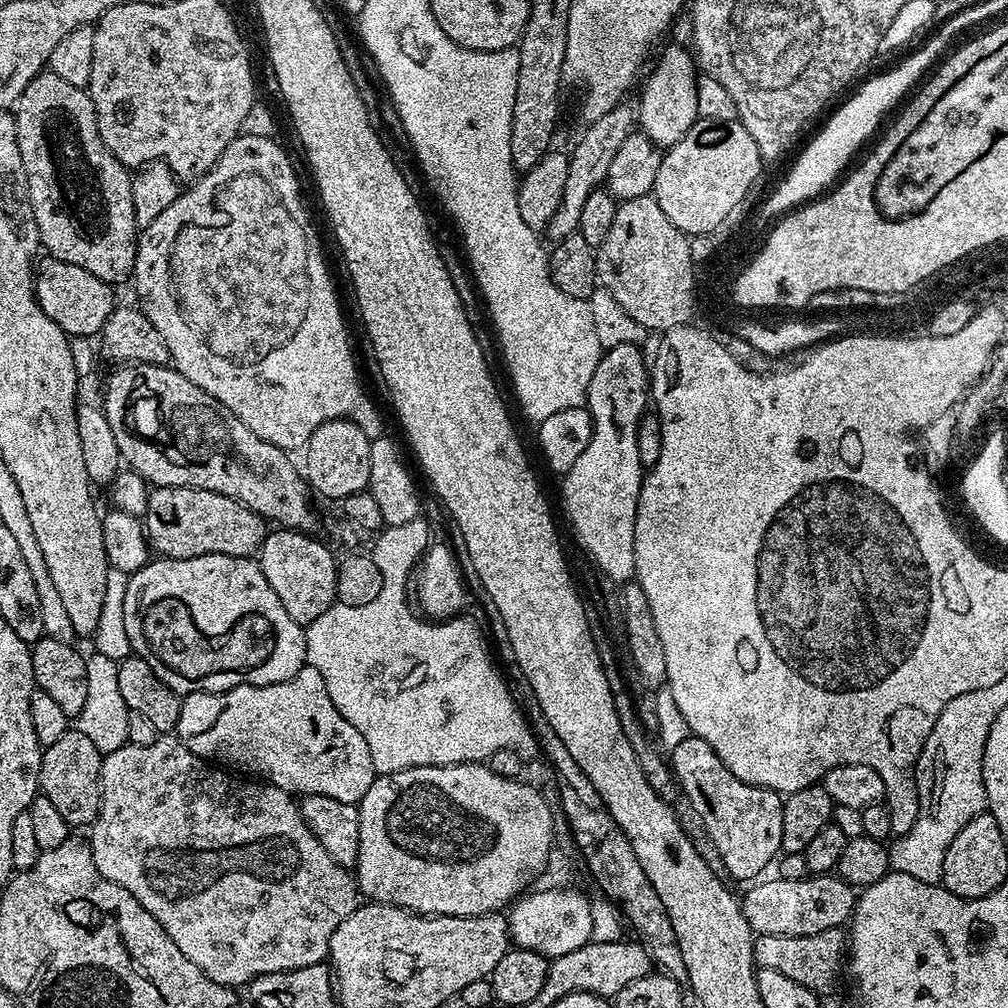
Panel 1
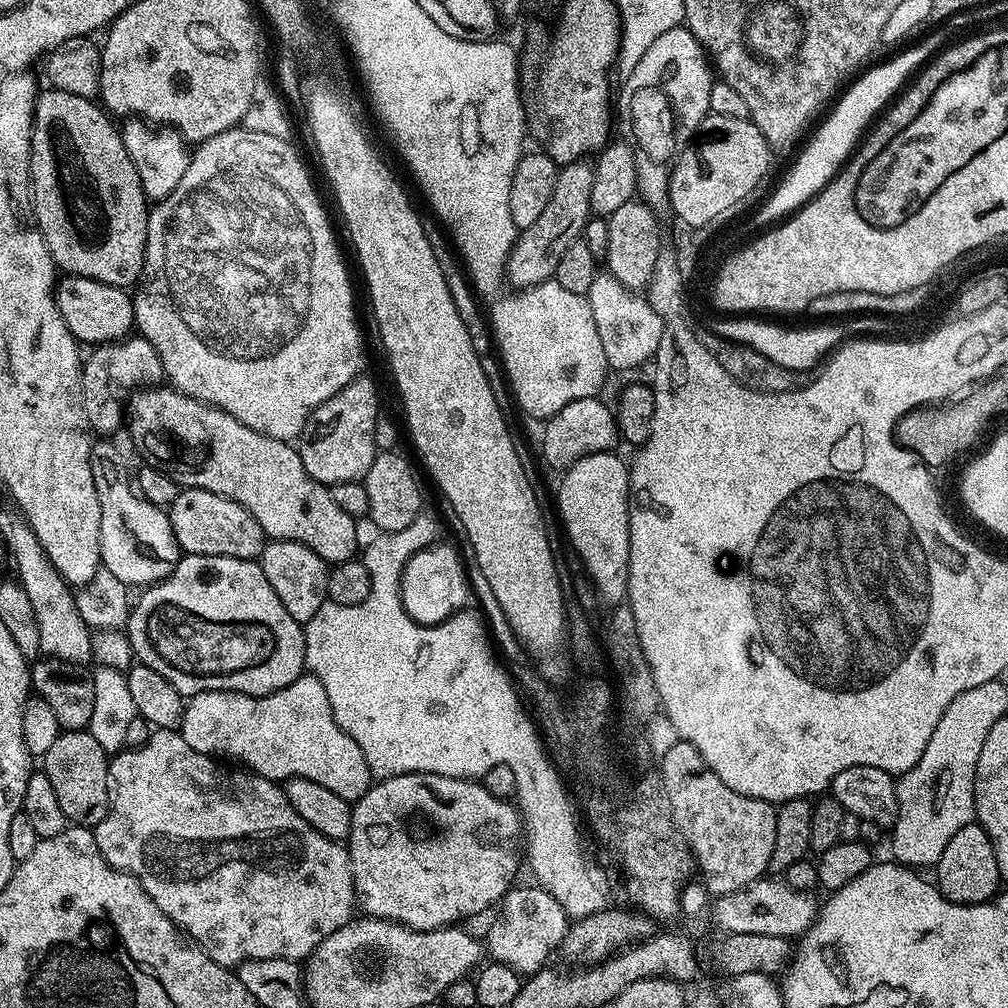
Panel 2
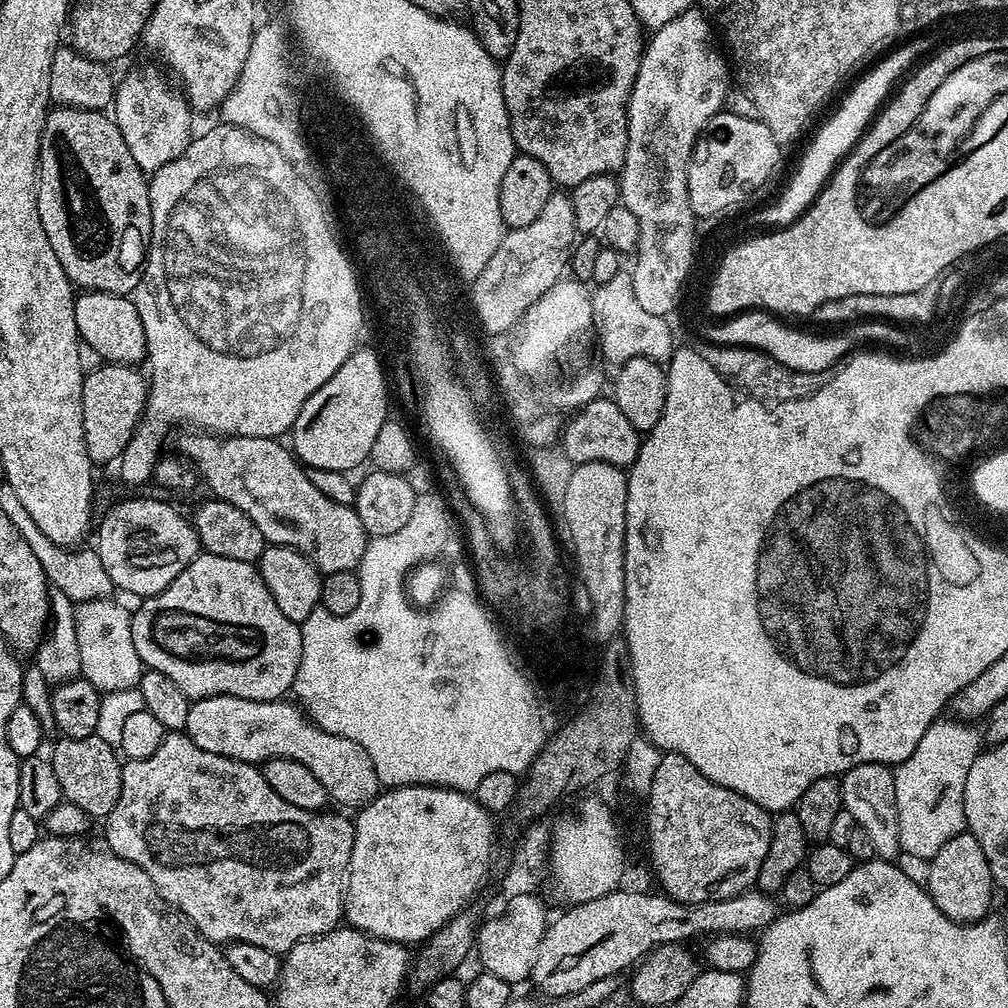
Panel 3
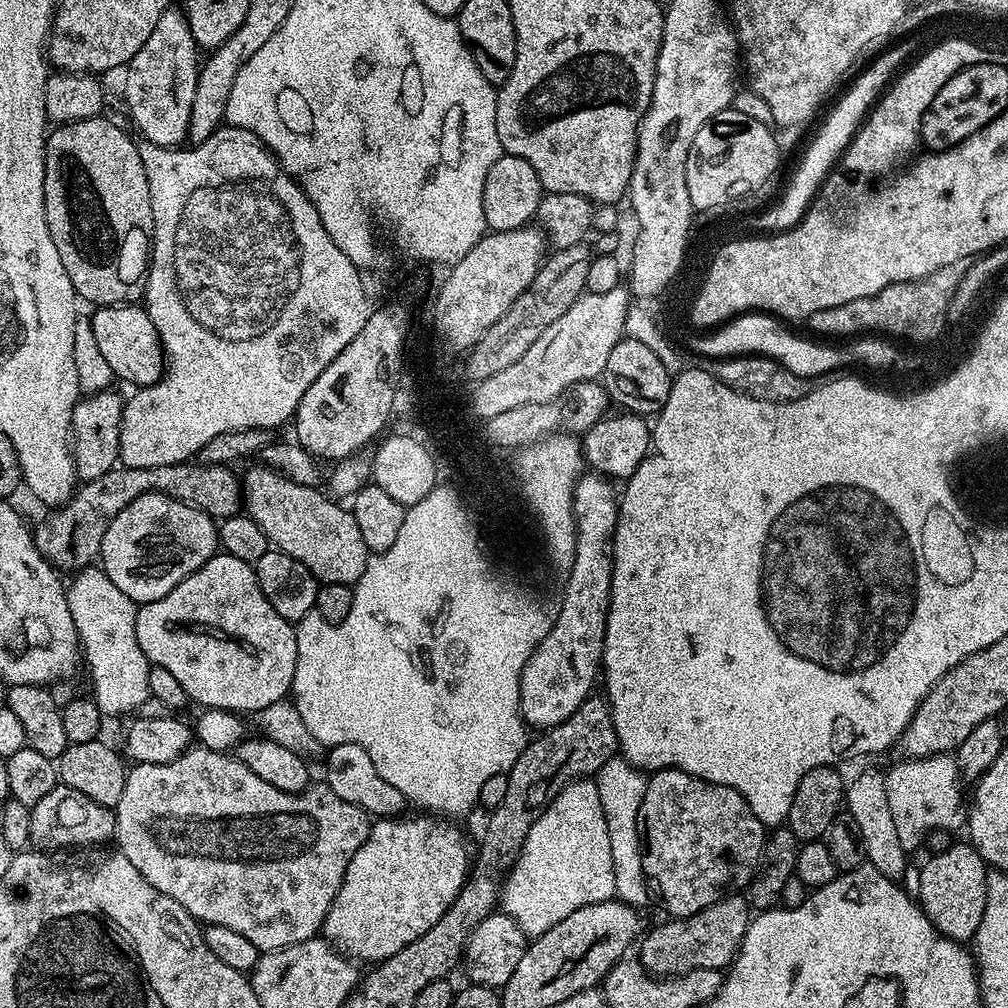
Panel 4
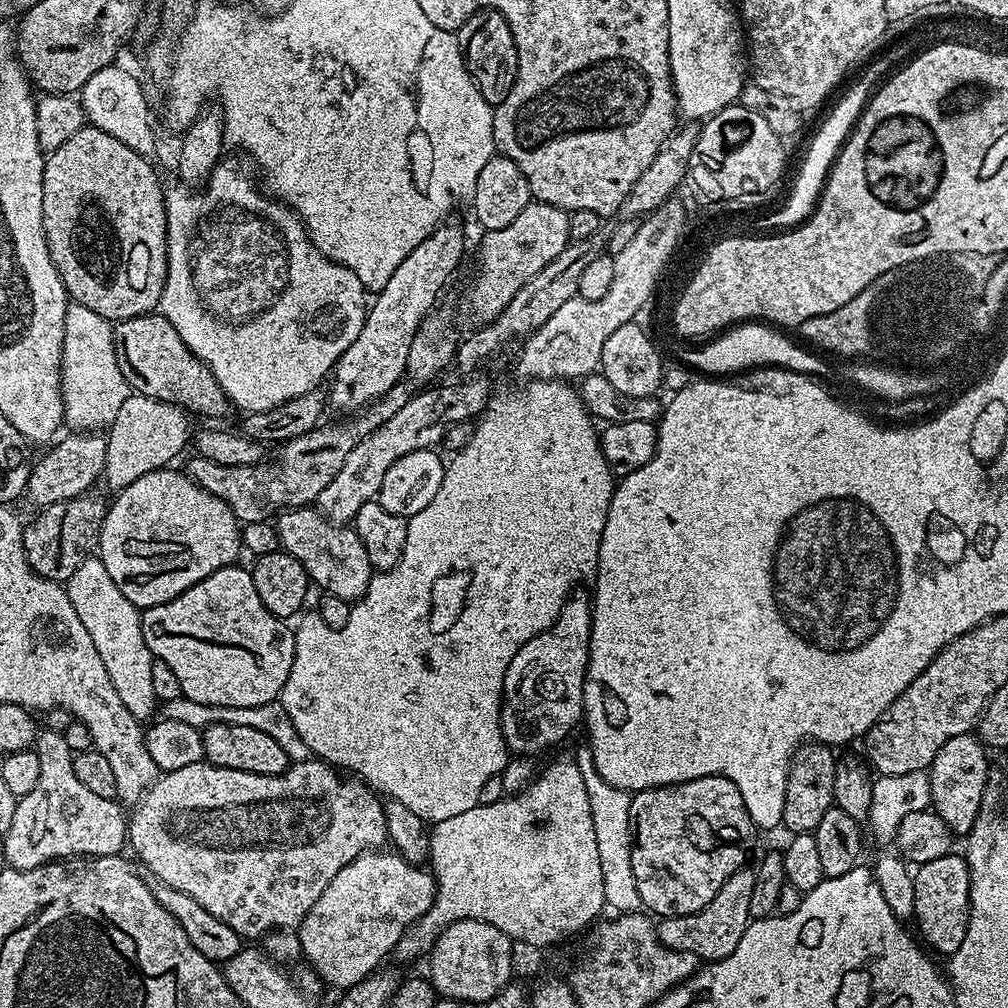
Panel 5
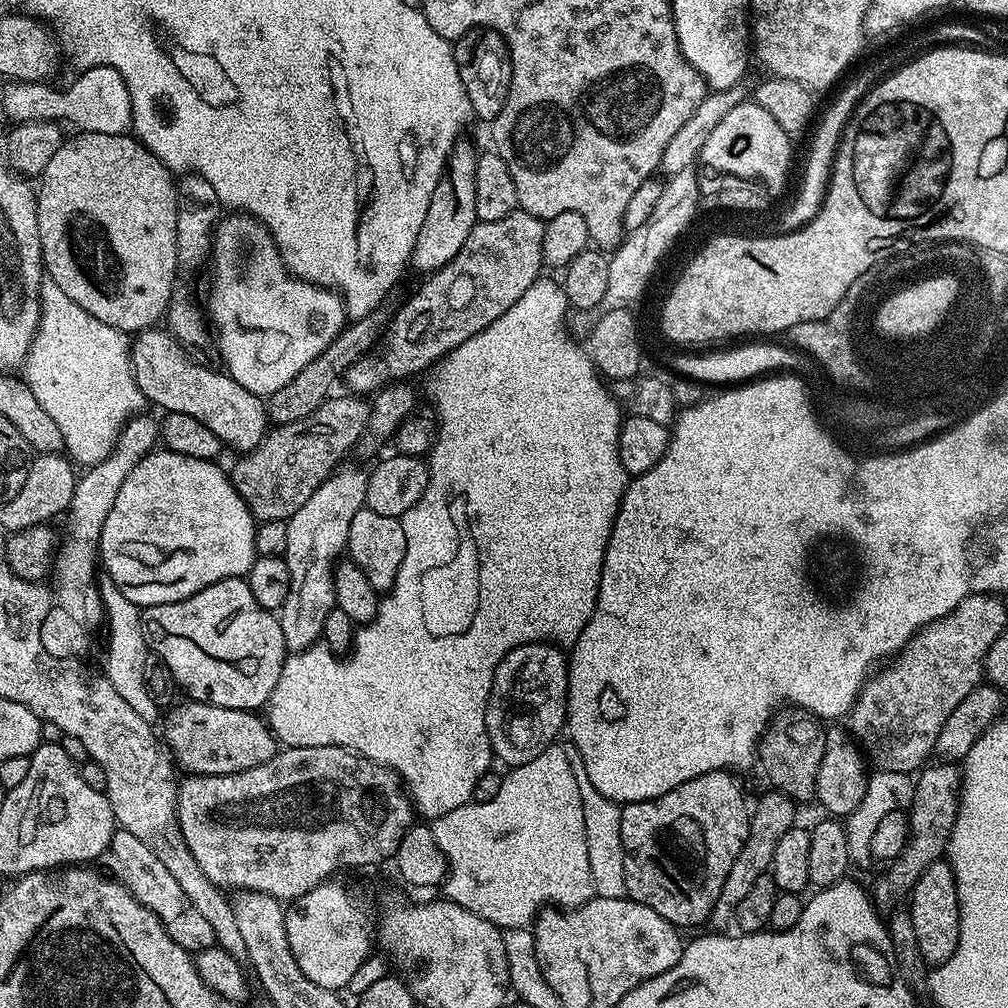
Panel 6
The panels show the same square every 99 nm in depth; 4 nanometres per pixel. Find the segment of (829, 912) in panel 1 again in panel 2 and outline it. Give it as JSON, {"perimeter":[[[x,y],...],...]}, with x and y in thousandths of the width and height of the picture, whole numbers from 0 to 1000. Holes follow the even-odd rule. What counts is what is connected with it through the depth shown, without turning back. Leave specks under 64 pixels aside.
{"perimeter":[[[755,871],[736,883],[728,883],[722,889],[709,890],[704,901],[704,910],[721,927],[768,927],[793,931],[809,917],[812,908],[810,889],[800,885],[789,885],[777,872]]]}

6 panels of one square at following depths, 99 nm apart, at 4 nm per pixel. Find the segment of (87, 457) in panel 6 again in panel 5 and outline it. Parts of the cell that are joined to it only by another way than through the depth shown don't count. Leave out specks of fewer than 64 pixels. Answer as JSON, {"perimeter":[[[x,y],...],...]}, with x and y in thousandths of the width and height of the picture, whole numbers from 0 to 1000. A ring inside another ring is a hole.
{"perimeter":[[[78,304],[65,308],[63,338],[60,352],[60,390],[63,396],[63,421],[71,427],[94,430],[106,426],[117,415],[117,406],[129,392],[125,375],[117,367],[113,347],[113,325],[101,312]]]}

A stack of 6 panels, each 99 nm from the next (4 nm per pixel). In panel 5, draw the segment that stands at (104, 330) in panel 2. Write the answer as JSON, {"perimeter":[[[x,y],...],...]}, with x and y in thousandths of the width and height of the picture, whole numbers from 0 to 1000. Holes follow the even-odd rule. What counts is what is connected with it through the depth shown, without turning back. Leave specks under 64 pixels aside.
{"perimeter":[[[148,312],[120,317],[114,322],[111,334],[117,367],[121,367],[121,375],[125,375],[132,390],[175,401],[198,413],[222,413],[228,409],[226,393],[216,383],[212,371],[177,335],[177,327],[169,323],[165,314]]]}

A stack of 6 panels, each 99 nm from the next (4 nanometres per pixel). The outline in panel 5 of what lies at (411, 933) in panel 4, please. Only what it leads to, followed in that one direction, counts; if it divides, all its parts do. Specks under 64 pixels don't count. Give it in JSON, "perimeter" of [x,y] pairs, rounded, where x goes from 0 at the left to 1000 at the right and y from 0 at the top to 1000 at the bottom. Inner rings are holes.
{"perimeter":[[[392,843],[362,845],[327,871],[327,879],[319,883],[319,891],[315,891],[315,895],[308,899],[308,907],[302,909],[296,922],[301,951],[310,955],[311,962],[327,979],[334,982],[349,980],[374,963],[381,951],[384,953],[388,949],[399,927],[427,903],[432,890],[433,870],[424,860],[401,853]]]}

